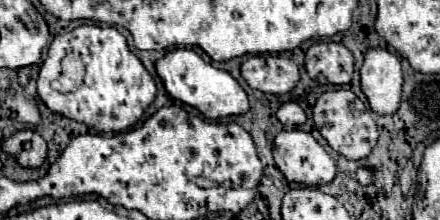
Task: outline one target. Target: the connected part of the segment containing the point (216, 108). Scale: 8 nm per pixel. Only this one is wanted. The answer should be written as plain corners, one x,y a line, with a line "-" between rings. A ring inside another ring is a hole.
175,48
175,50
167,52
155,64
155,68
157,68
157,74
163,80
167,92
173,98
197,108
209,120
217,120
217,118
225,118
225,116
237,116
237,114
243,114
249,110
247,94
239,86
239,82
229,72
205,62
195,50

